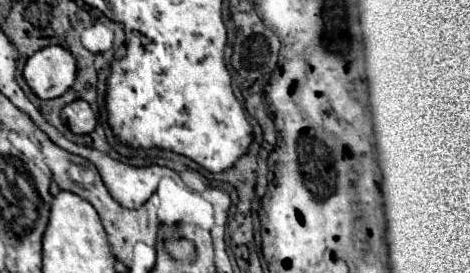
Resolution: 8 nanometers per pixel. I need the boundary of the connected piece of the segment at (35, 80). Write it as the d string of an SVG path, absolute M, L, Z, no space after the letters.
M47 46L35 52L23 70L25 82L39 98L57 98L75 82L75 58L61 46Z

